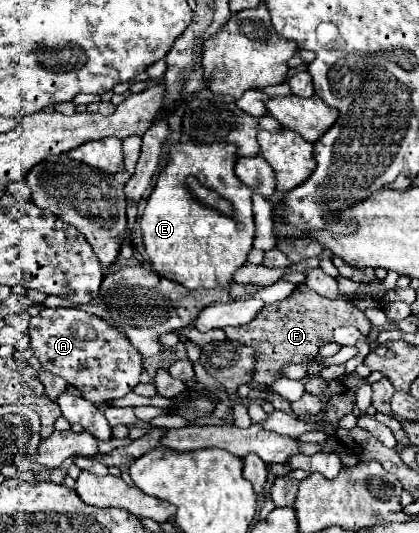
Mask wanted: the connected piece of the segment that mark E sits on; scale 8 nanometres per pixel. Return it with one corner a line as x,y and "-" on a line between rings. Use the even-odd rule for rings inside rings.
194,141
188,143
178,143
176,147
170,149
170,161
158,175
156,187
152,189
146,209
140,217
140,227
142,227
142,241
150,259
152,269
186,289
198,289
198,287
218,287
218,285
230,285
234,279
234,273
246,263
248,253
252,249
254,241
254,211
252,211
252,189
246,187
244,183
238,181
234,173
234,161
236,161
236,149
230,143
214,143
214,145
194,145
-
188,175
198,177
198,181
210,189
220,191
220,195
228,197
234,203
234,217
226,217
214,209
200,207
194,197
190,197
184,179

